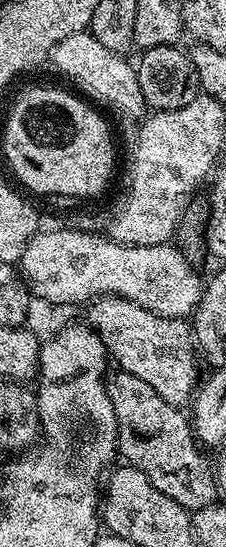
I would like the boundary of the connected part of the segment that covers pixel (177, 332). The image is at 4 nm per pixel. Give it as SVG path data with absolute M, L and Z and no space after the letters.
M98 297L88 309L88 324L101 337L108 356L117 357L120 372L135 375L135 379L143 379L143 383L151 383L167 403L178 407L190 404L199 384L199 357L186 318L160 317L122 297Z

